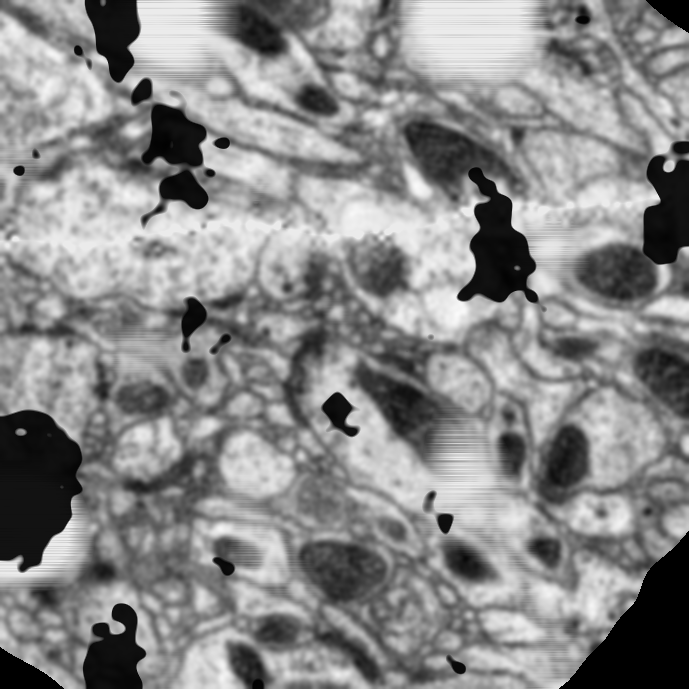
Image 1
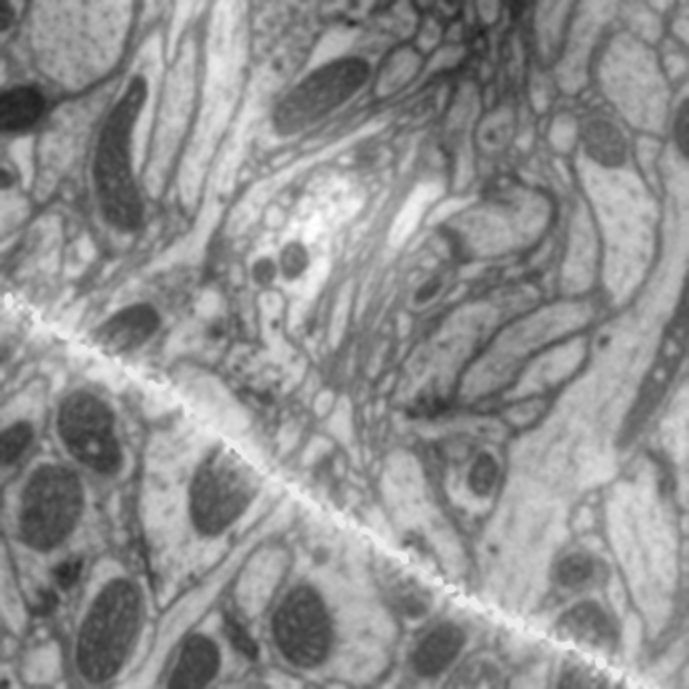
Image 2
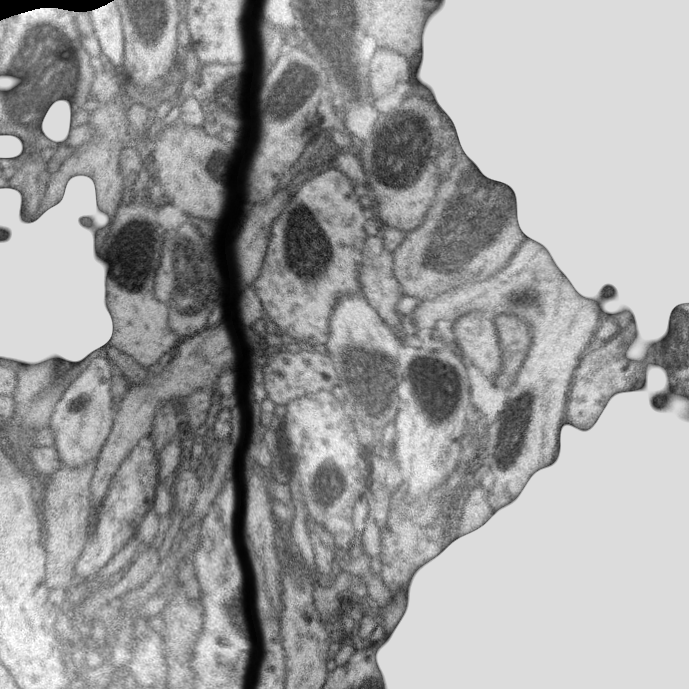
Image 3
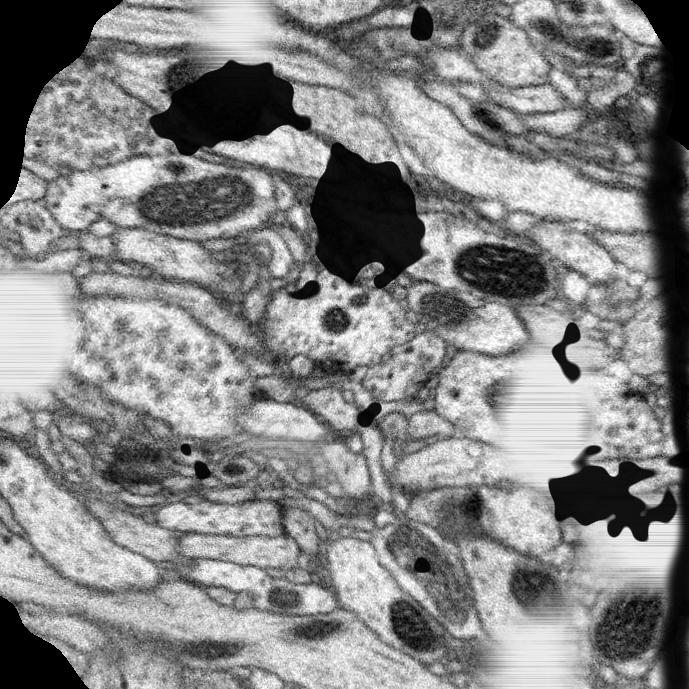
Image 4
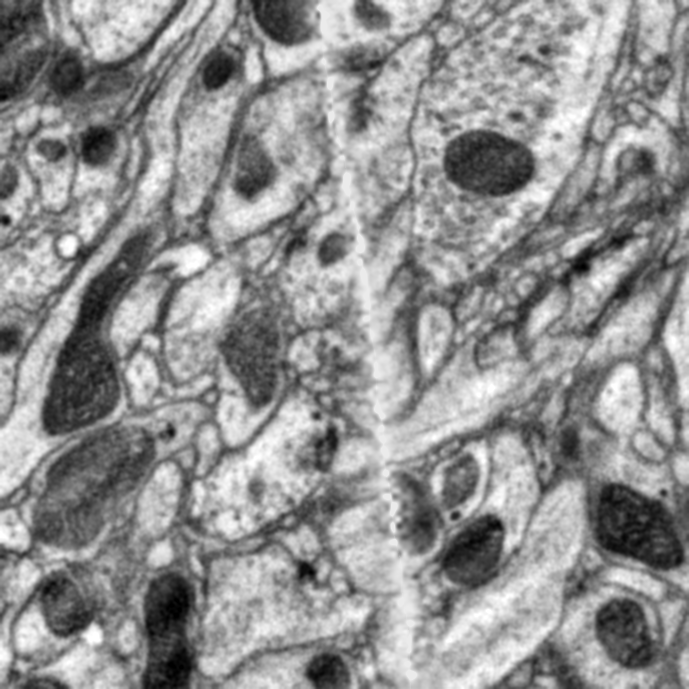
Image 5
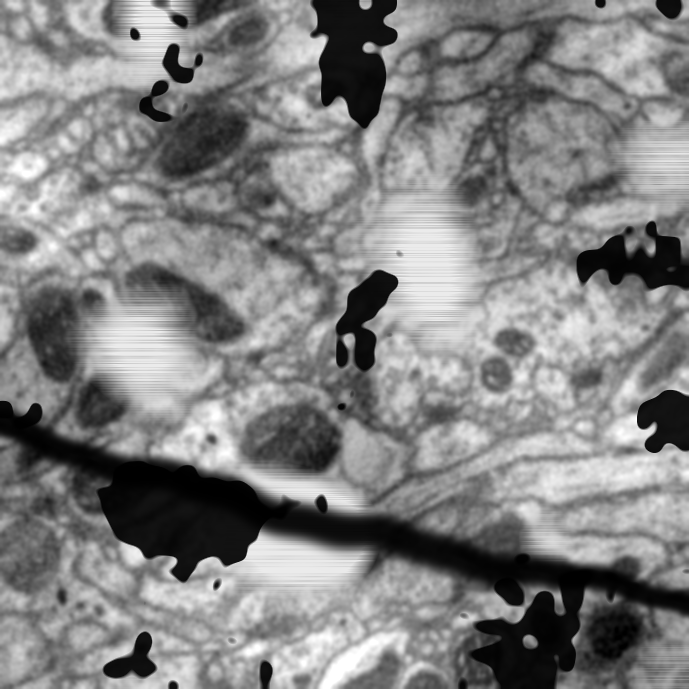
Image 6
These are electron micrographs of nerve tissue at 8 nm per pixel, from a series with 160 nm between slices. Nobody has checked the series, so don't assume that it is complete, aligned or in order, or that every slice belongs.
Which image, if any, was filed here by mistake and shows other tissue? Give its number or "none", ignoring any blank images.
none

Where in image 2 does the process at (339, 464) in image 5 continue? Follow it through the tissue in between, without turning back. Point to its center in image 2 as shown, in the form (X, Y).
(288, 438)

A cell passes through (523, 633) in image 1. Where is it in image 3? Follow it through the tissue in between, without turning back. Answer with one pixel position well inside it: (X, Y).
(107, 23)

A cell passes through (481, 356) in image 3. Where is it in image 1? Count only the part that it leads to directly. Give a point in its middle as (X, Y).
(350, 86)

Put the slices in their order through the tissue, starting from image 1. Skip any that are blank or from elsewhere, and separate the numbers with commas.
1, 6, 2, 4, 3, 5

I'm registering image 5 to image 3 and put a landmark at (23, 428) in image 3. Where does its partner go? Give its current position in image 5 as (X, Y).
(650, 391)

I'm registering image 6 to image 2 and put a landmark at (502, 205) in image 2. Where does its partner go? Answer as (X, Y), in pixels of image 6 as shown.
(571, 146)

